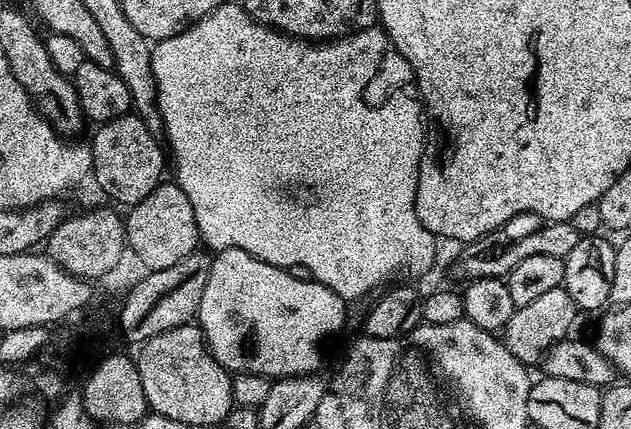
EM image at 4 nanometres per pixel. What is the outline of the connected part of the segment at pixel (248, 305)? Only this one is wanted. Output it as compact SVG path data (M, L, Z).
M231 246L219 251L212 259L210 280L206 280L206 288L202 292L202 300L196 318L200 331L204 334L204 345L208 347L214 360L218 360L218 364L222 364L225 370L236 374L257 374L263 378L275 380L278 378L298 378L301 374L316 374L319 371L320 361L324 358L324 341L331 334L338 333L344 326L344 306L346 306L345 299L339 298L333 290L326 288L321 282L298 280L295 276L290 276L287 268L266 264L262 260L250 256L250 252L242 252L242 248Z

